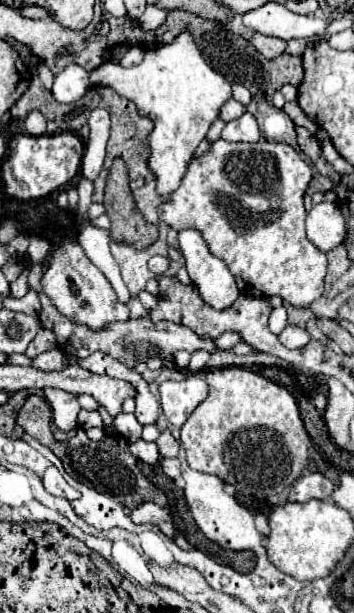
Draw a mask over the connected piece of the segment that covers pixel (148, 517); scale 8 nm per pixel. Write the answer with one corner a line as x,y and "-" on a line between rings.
144,503
144,505
140,505
138,509
134,509
130,513
130,517
132,517
134,523
152,523
152,525
156,525
170,539
176,537
174,523
172,523
172,517
170,517
168,509
158,507
156,503

